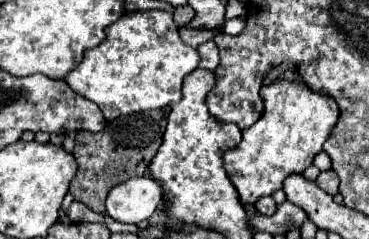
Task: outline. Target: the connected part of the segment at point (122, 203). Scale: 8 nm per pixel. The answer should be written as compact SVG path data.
M130 178L114 186L106 198L106 212L118 222L148 220L162 200L162 188L152 178Z

